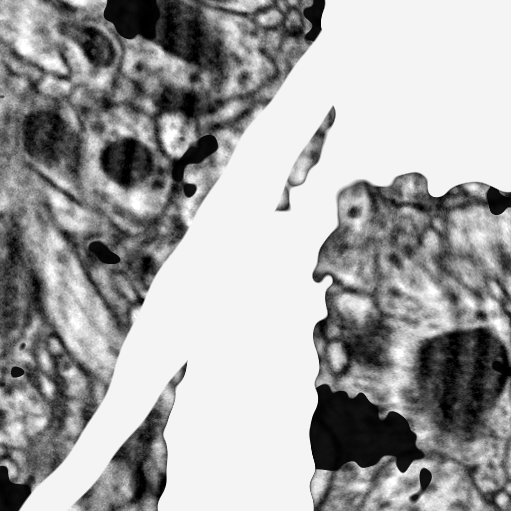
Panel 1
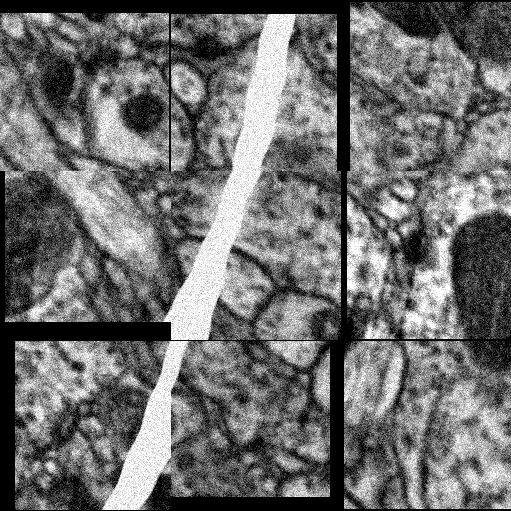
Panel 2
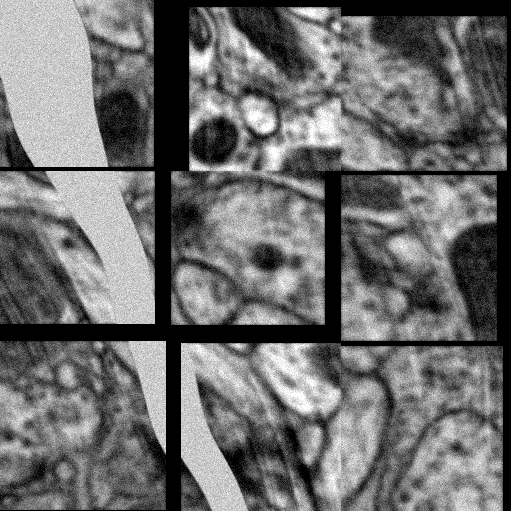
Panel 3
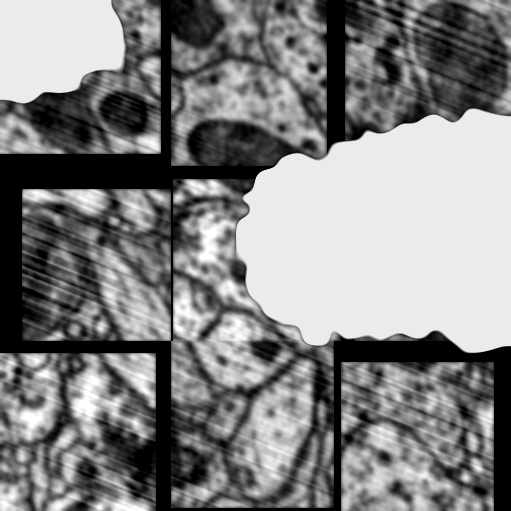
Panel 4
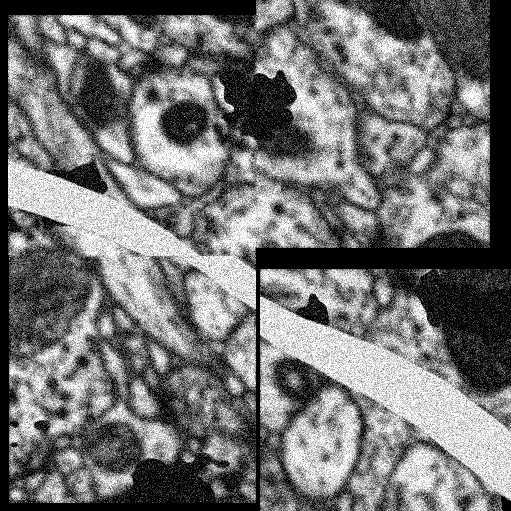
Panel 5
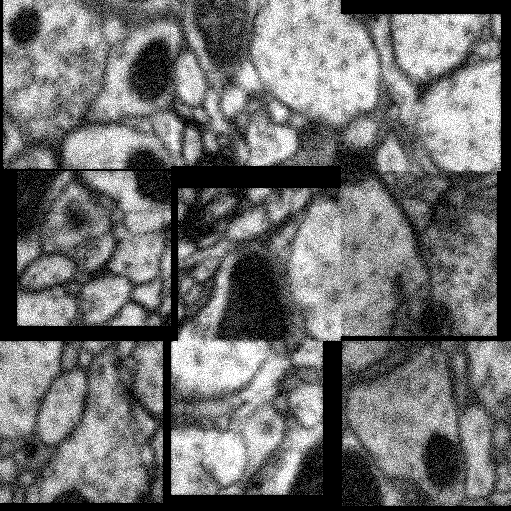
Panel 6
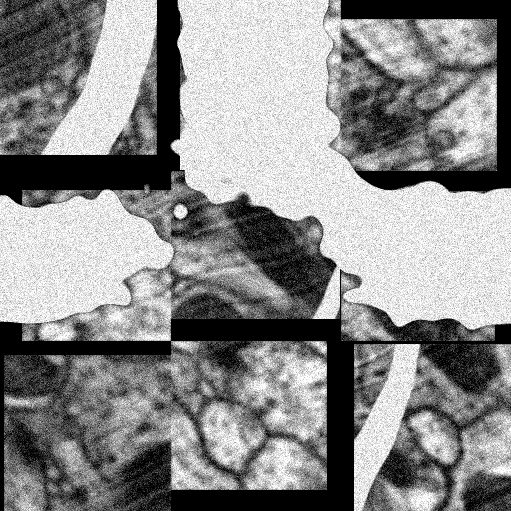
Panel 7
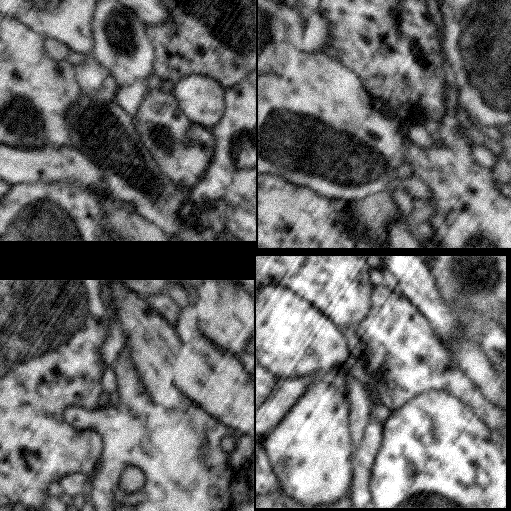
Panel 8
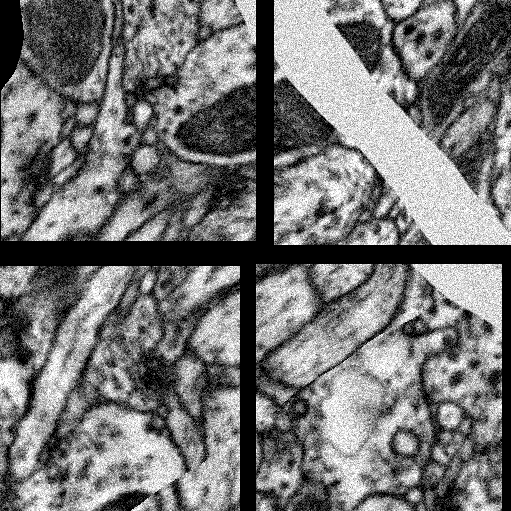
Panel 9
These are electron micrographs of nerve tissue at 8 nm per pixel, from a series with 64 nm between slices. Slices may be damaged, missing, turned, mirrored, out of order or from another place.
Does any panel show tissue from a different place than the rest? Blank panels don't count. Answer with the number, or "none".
6

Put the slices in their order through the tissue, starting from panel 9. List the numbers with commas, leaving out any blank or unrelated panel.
9, 8, 7, 4, 3, 1, 5, 2

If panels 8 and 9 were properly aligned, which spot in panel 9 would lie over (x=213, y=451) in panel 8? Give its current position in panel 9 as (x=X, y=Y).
(x=315, y=413)

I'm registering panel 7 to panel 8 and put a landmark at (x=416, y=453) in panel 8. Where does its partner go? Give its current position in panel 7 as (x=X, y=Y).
(x=90, y=320)

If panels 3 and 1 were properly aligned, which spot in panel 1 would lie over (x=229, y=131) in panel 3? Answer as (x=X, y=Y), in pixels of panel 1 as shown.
(x=142, y=155)

